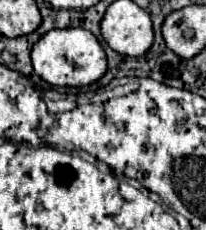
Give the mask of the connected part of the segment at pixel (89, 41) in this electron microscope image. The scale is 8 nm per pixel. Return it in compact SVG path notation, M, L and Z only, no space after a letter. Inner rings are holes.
M82 27L52 29L44 33L32 47L32 65L34 71L54 87L80 87L98 81L106 69L106 53L100 47L98 39Z

